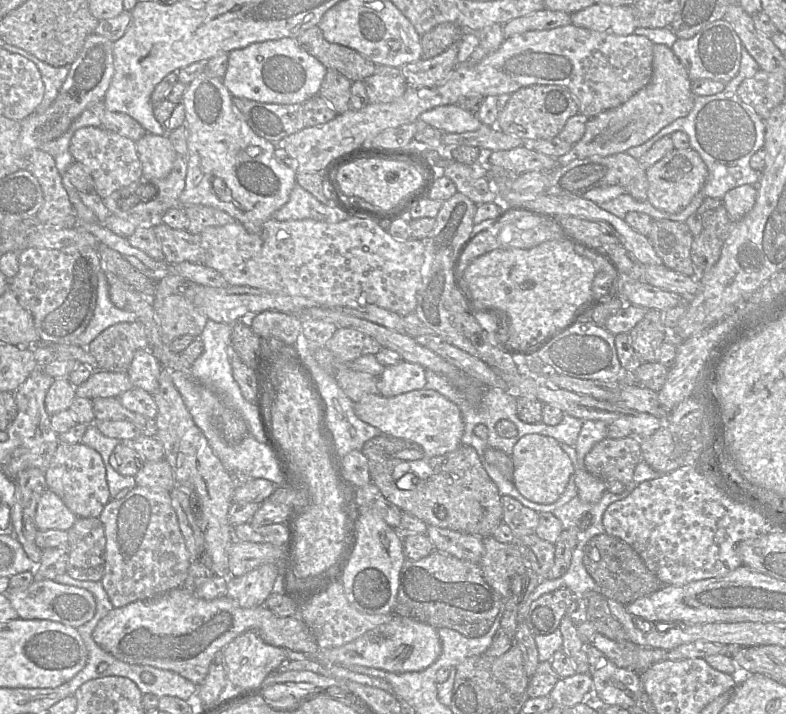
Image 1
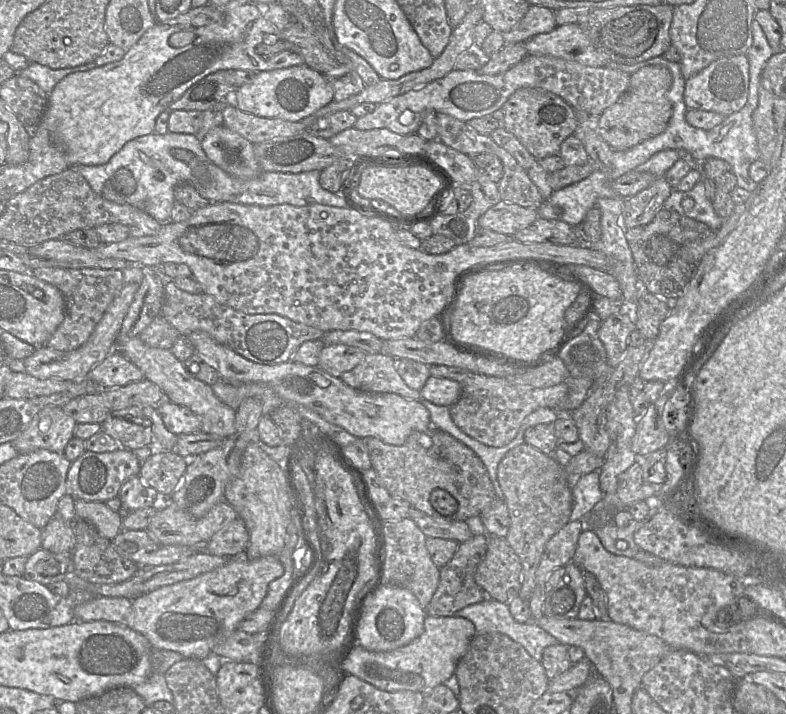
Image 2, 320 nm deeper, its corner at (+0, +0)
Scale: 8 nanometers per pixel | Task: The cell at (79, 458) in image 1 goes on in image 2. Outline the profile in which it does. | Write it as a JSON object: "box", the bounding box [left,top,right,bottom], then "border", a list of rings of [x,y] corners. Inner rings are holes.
{"box":[66,448,141,502],"border":[[[126,448],[105,453],[85,451],[71,462],[66,477],[66,494],[74,499],[106,502],[118,497],[122,485],[130,478],[139,475],[141,464],[134,452]]]}

